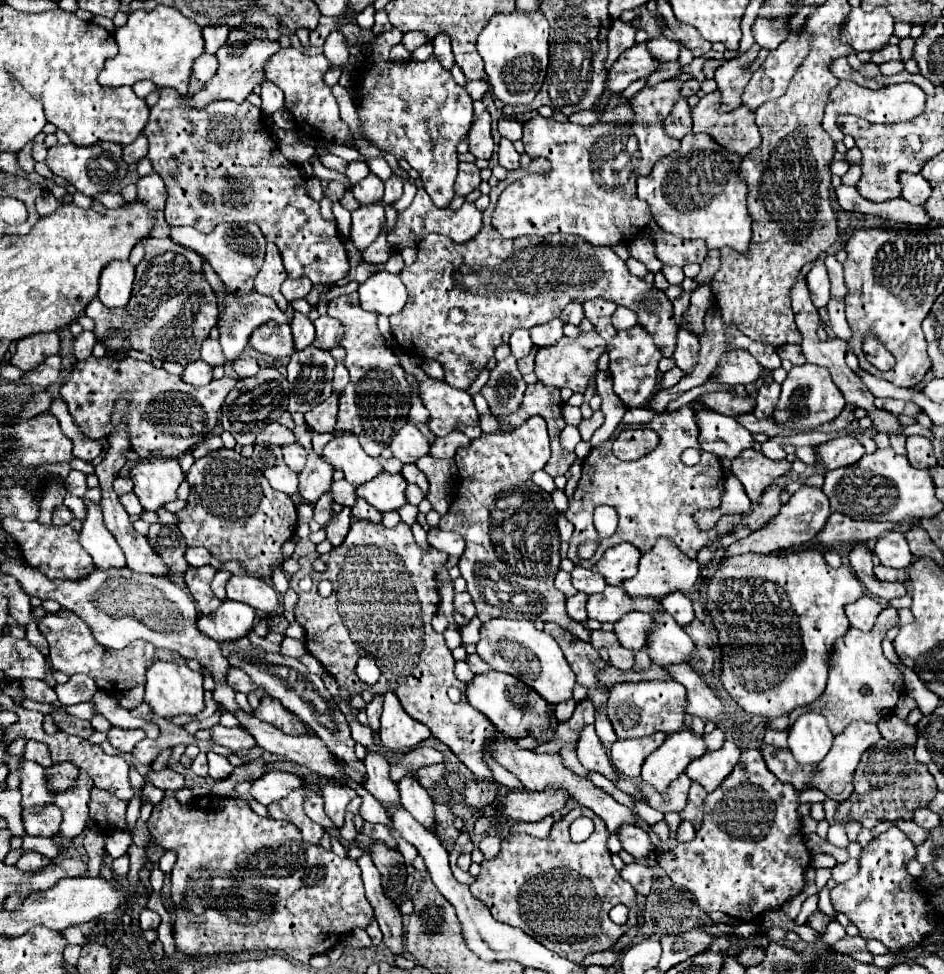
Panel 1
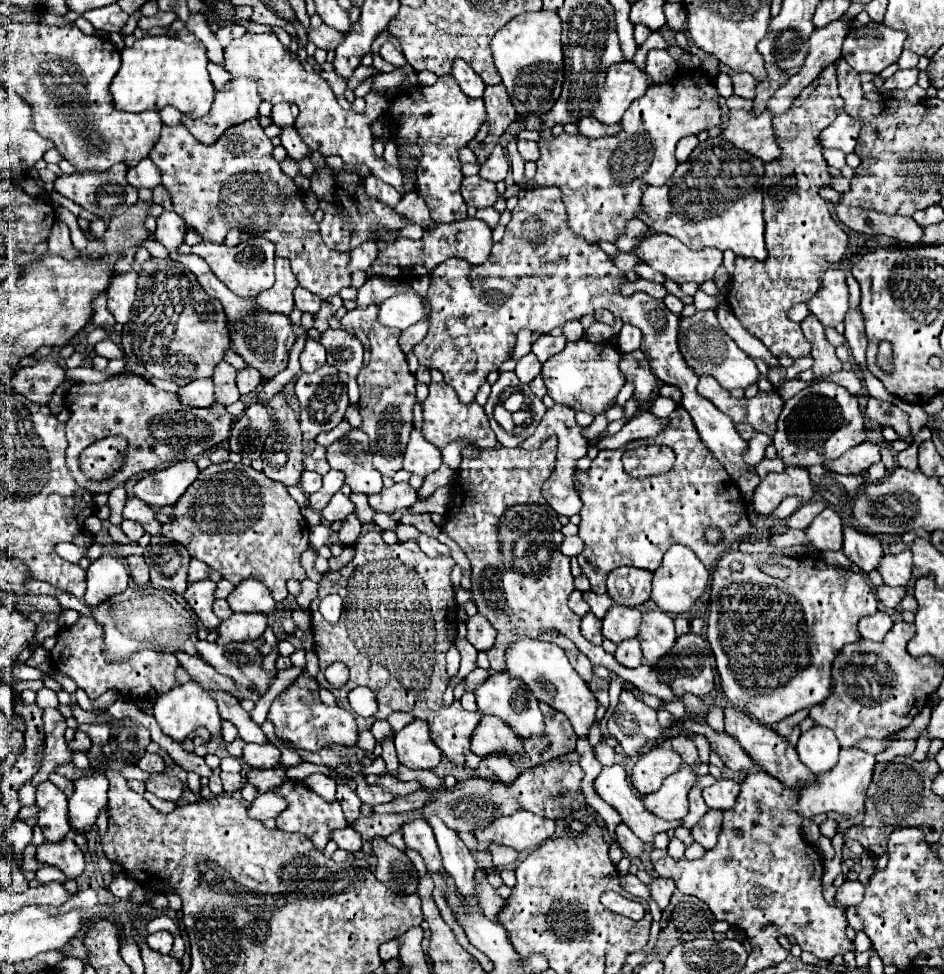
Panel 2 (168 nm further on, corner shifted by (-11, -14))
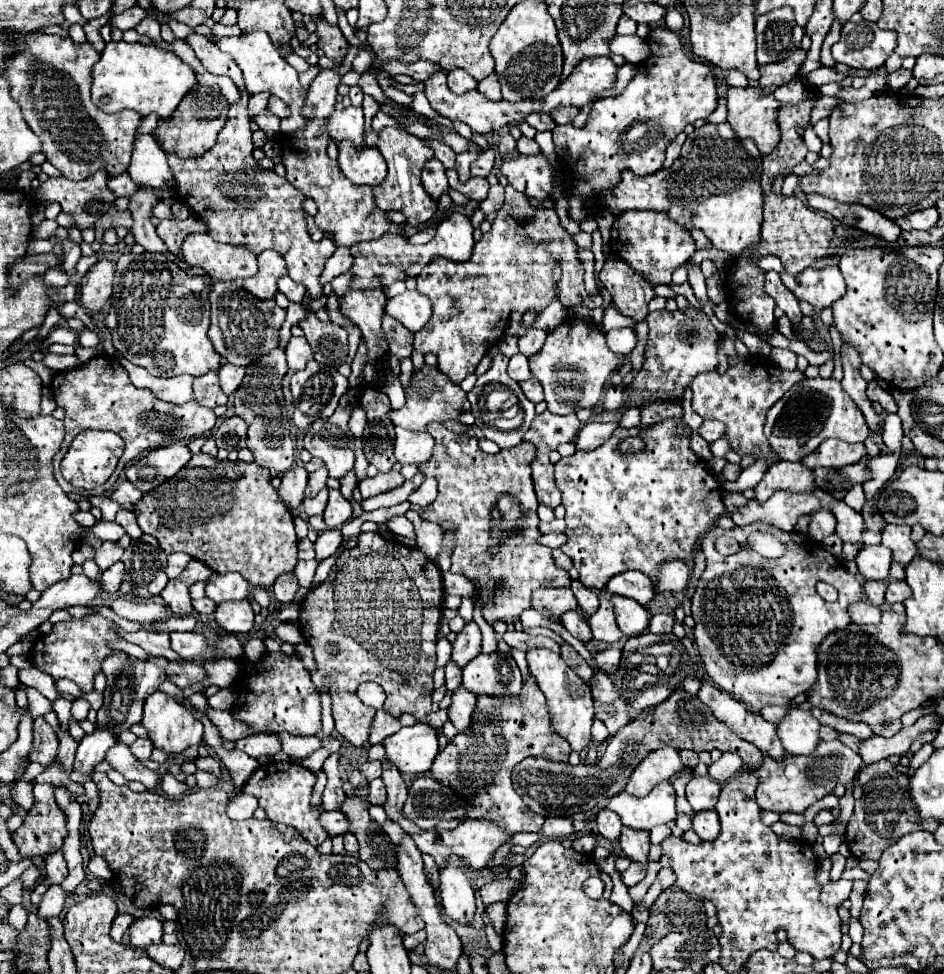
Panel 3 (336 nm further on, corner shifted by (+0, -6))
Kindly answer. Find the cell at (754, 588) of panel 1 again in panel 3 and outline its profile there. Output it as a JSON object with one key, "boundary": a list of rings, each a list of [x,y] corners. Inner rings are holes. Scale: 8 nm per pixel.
{"boundary":[[[755,522],[755,524],[747,524],[743,528],[733,528],[733,530],[723,530],[723,528],[713,526],[709,532],[705,532],[705,538],[701,540],[701,550],[707,556],[707,568],[703,576],[699,578],[697,590],[691,598],[691,610],[693,610],[691,616],[695,620],[693,640],[697,644],[699,656],[705,664],[709,678],[721,690],[729,692],[731,696],[741,700],[745,706],[749,706],[749,710],[753,712],[759,712],[763,706],[769,706],[769,704],[785,706],[797,694],[807,692],[817,682],[819,644],[833,630],[845,628],[851,622],[847,614],[847,606],[863,600],[861,582],[851,572],[847,572],[847,568],[833,554],[829,554],[821,544],[809,540],[809,536],[805,534],[781,532],[779,528],[773,528],[771,534],[777,534],[787,546],[785,556],[777,560],[761,558],[751,548],[741,548],[737,554],[721,556],[713,546],[713,540],[721,534],[743,540],[753,530],[765,530],[765,528],[769,528],[769,524]],[[817,582],[827,582],[835,586],[839,592],[839,600],[825,602],[815,590]]]}

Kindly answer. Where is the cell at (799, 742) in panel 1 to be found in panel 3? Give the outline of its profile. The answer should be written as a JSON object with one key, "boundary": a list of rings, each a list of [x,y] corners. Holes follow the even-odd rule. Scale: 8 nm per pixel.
{"boundary":[[[791,706],[777,724],[777,734],[789,754],[811,754],[819,744],[819,726],[809,710]]]}

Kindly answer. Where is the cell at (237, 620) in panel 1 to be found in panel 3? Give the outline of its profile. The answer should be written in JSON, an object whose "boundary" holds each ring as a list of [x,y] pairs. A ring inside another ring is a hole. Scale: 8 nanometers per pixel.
{"boundary":[[[247,600],[225,602],[225,604],[219,604],[215,610],[217,624],[231,634],[249,632],[253,628],[253,618],[255,618],[255,612]]]}

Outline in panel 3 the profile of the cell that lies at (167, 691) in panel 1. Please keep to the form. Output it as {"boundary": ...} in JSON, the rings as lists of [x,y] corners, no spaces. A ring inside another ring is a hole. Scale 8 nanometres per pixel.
{"boundary":[[[159,690],[155,694],[151,694],[149,698],[145,698],[145,710],[143,710],[141,726],[145,726],[145,730],[149,732],[153,746],[167,752],[169,756],[179,756],[187,748],[203,744],[203,724],[195,720],[195,716],[189,708],[177,704],[171,696],[167,696]]]}

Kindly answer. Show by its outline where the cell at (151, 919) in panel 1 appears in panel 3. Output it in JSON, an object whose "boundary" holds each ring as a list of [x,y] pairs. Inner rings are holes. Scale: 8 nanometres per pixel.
{"boundary":[[[153,916],[137,918],[131,928],[129,928],[129,944],[131,946],[151,946],[151,944],[161,944],[163,928],[161,920]]]}

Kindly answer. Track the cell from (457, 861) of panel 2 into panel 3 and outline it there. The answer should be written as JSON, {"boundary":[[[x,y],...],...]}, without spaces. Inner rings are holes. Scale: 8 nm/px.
{"boundary":[[[449,858],[449,866],[441,870],[441,904],[451,920],[459,924],[473,924],[477,910],[475,892],[459,858]]]}

